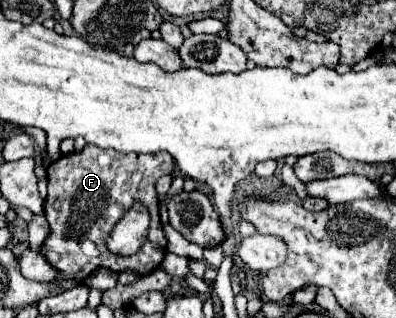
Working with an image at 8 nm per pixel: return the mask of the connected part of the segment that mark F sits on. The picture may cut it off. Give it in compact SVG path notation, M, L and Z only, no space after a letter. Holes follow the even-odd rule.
M87 145L81 153L59 157L47 167L49 189L45 199L45 217L51 233L41 247L41 255L65 279L73 279L77 283L85 283L85 279L97 269L109 269L113 273L127 269L137 275L155 271L161 265L167 247L167 239L159 223L159 197L155 181L169 173L173 173L173 157L165 153L117 153L97 145ZM135 201L141 201L151 215L147 243L135 255L113 255L105 249L105 237L115 221L119 221Z

